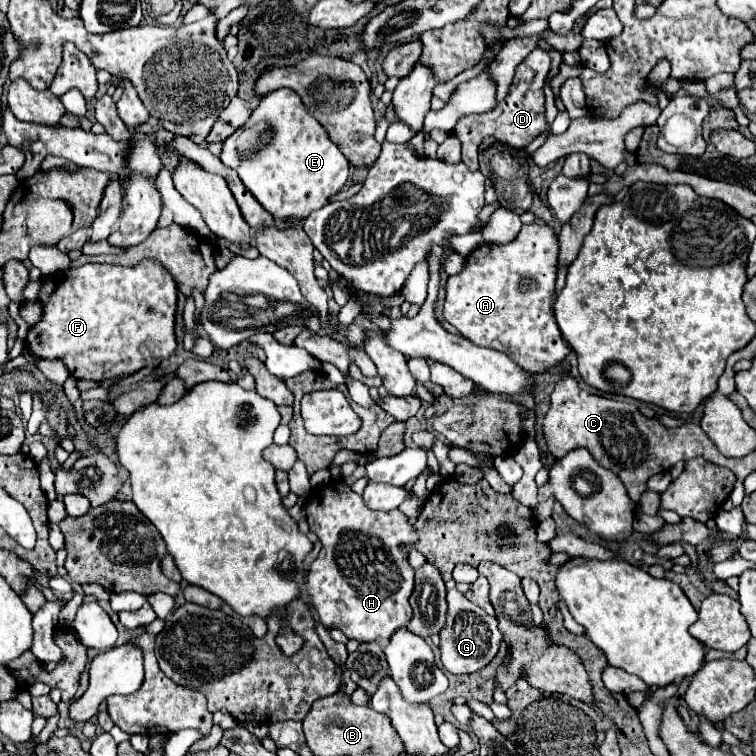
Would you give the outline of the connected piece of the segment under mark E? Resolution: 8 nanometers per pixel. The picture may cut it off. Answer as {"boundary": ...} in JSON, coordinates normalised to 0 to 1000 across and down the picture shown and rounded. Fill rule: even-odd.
{"boundary":[[[364,118],[343,128],[335,160],[308,173],[292,192],[290,210],[313,226],[321,245],[364,290],[403,290],[446,258],[462,237],[462,213],[435,184],[427,165],[406,149],[388,118]]]}

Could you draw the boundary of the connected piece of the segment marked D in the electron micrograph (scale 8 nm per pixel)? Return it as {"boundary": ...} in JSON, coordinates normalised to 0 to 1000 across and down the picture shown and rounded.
{"boundary":[[[710,62],[705,65],[705,70],[700,70],[700,75],[684,86],[681,102],[679,102],[679,112],[676,120],[671,126],[671,134],[663,134],[657,142],[652,142],[647,149],[634,149],[634,152],[620,152],[620,155],[610,155],[610,160],[604,163],[604,168],[599,171],[597,179],[602,179],[610,192],[612,192],[612,216],[618,218],[618,224],[631,226],[634,216],[631,216],[631,194],[642,181],[655,181],[657,187],[692,200],[713,176],[718,176],[721,168],[721,126],[718,126],[718,110],[721,102],[729,91],[729,75],[721,65]]]}

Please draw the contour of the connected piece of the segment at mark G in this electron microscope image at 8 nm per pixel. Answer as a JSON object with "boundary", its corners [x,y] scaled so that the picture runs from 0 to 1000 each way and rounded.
{"boundary":[[[607,779],[591,782],[591,824],[583,835],[583,877],[599,893],[628,890],[639,885],[660,861],[660,851],[665,845],[663,835],[657,832],[657,819],[647,816],[636,803],[623,798]]]}

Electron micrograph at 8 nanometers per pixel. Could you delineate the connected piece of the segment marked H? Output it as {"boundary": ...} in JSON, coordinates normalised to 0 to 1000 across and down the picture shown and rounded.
{"boundary":[[[443,634],[443,642],[435,642],[429,649],[417,649],[414,655],[409,655],[403,665],[403,681],[409,700],[422,710],[427,721],[419,739],[409,747],[403,763],[409,803],[417,808],[422,824],[448,832],[462,845],[472,848],[515,845],[522,832],[536,829],[546,813],[541,803],[541,790],[549,771],[546,753],[538,737],[541,729],[552,721],[552,700],[541,692],[538,681],[528,673],[501,679],[485,673],[478,655],[472,655],[454,634]]]}

